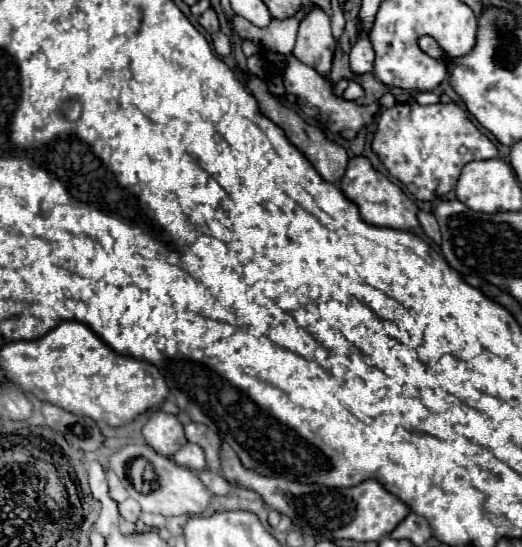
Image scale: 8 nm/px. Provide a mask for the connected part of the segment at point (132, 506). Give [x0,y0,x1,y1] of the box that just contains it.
[119,498,141,522]

